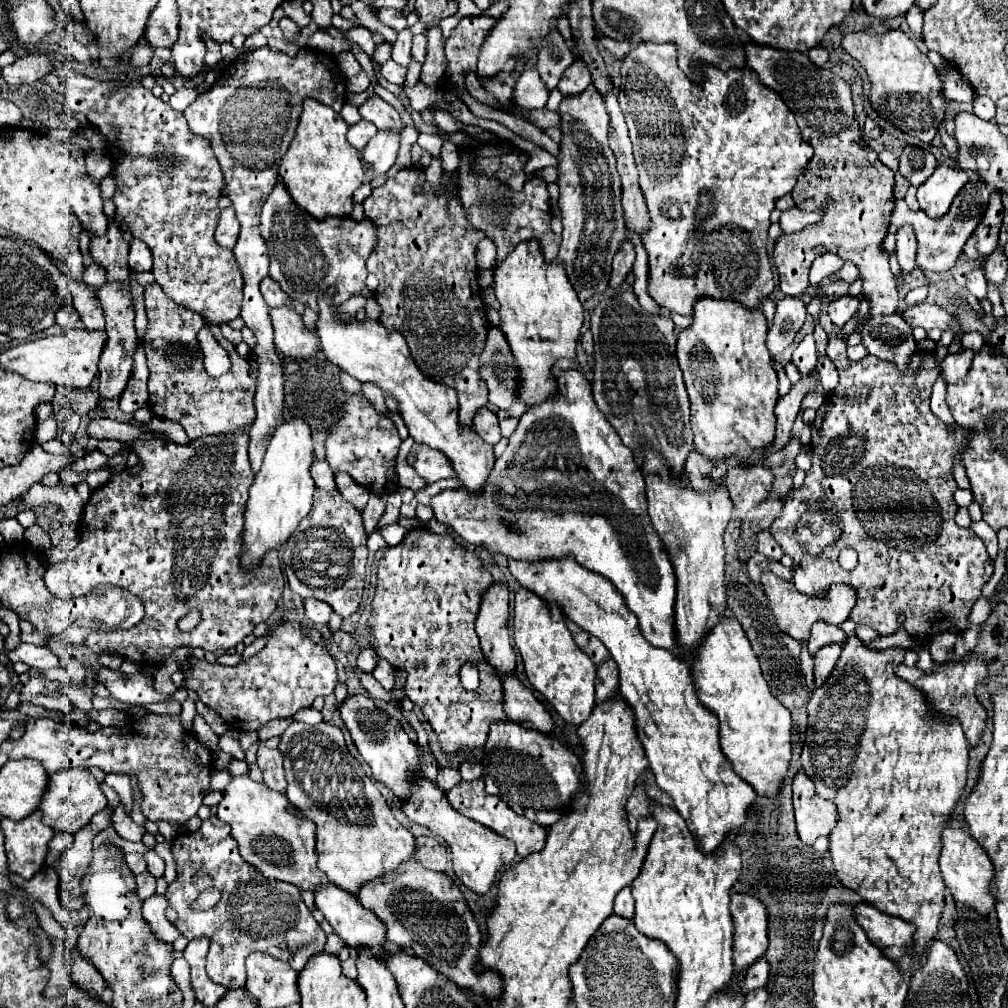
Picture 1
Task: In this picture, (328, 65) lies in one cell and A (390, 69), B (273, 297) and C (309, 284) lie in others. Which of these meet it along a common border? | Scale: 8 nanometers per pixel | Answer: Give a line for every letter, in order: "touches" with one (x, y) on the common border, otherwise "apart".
A: apart
B: touches (261, 292)
C: touches (260, 231)

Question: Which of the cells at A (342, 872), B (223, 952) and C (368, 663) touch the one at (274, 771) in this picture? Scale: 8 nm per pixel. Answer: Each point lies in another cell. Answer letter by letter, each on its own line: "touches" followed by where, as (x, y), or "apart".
A: touches (283, 769)
B: apart
C: apart

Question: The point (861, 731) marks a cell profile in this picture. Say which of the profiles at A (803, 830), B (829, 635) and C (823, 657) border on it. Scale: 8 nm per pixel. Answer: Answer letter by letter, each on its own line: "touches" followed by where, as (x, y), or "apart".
A: touches (823, 798)
B: touches (843, 630)
C: touches (834, 665)

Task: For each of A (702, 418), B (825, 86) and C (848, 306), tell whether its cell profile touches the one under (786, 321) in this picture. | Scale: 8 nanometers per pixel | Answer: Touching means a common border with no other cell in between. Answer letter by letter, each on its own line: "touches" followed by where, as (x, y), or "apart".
A: touches (766, 343)
B: touches (791, 296)
C: apart

